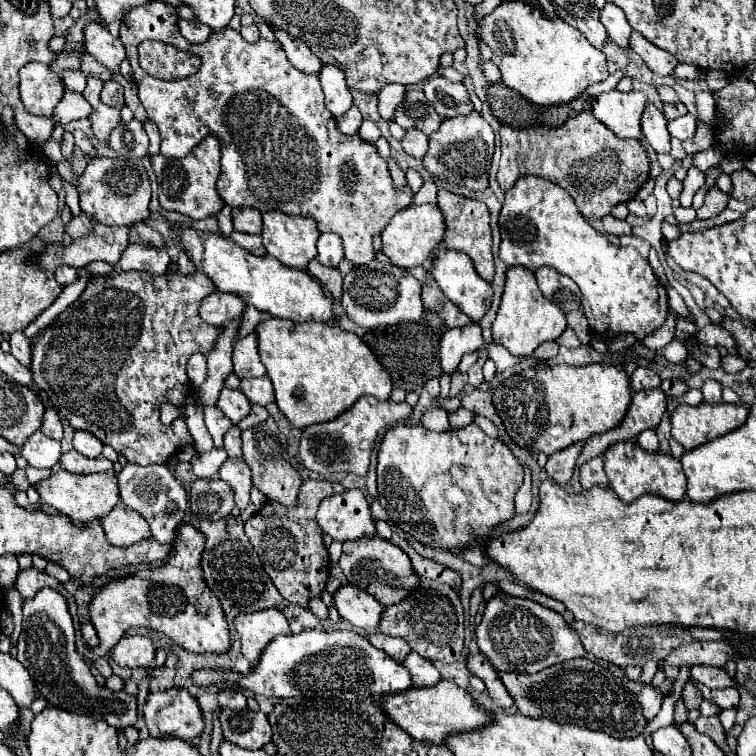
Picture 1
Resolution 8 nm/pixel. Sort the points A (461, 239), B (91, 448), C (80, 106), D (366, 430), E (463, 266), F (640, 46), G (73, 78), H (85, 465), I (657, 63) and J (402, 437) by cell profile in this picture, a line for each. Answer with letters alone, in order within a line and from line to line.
A
B
C
D
E
F I
G
H
J

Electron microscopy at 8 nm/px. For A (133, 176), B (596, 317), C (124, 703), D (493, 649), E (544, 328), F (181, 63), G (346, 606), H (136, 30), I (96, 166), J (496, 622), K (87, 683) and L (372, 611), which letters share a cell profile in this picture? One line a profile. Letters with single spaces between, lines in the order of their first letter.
A I
B
C K
D J
E
F
G L
H

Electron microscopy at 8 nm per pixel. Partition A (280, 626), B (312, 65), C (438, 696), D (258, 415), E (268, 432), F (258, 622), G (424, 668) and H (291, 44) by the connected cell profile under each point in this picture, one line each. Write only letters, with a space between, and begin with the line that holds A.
A F
B H
C
D
E
G

